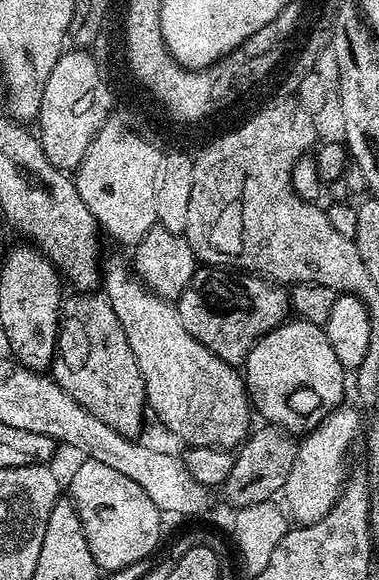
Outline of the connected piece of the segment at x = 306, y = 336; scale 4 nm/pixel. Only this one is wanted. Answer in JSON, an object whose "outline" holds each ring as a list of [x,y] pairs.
{"outline":[[[288,320],[273,328],[247,353],[245,385],[250,405],[263,417],[264,423],[277,426],[292,436],[302,436],[316,430],[338,406],[344,405],[343,377],[345,371],[341,360],[333,353],[326,329],[302,320]]]}

